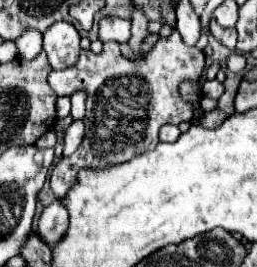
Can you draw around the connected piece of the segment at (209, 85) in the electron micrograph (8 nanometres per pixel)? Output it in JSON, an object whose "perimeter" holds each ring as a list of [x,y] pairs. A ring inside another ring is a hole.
{"perimeter":[[[205,81],[203,83],[203,95],[211,99],[219,99],[223,95],[223,85],[219,81]]]}

